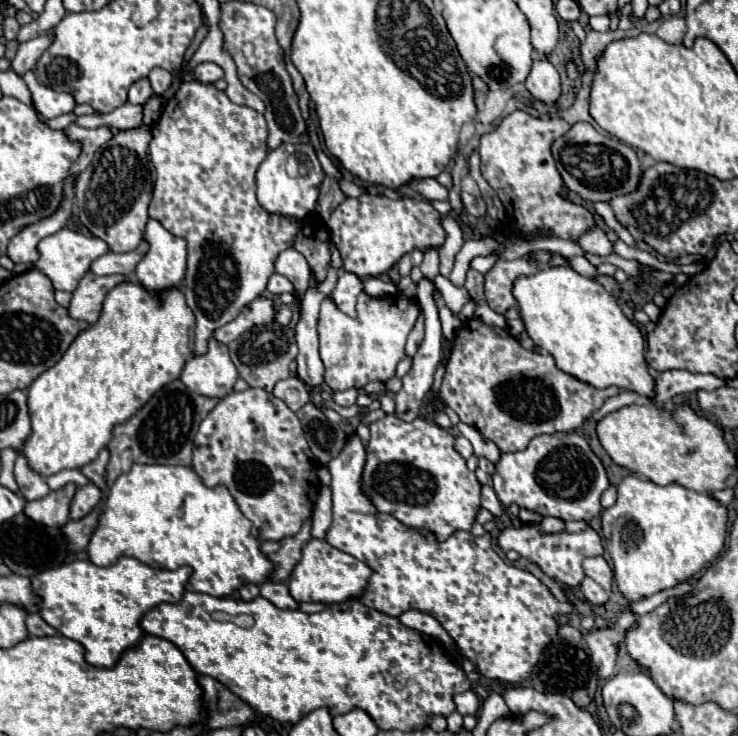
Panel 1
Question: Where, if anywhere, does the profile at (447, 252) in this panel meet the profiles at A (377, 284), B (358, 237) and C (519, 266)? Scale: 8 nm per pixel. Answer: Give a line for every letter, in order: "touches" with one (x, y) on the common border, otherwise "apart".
A: apart
B: touches (443, 230)
C: apart

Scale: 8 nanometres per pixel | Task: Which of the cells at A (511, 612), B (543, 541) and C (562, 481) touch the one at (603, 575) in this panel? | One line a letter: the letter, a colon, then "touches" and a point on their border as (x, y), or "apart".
A: apart
B: touches (588, 556)
C: apart

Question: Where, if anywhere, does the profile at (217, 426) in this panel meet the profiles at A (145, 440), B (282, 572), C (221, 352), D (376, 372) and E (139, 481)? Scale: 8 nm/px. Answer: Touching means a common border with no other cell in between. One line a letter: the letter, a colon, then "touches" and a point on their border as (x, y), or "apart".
A: touches (197, 431)
B: touches (286, 537)
C: touches (227, 395)
D: apart
E: touches (232, 497)

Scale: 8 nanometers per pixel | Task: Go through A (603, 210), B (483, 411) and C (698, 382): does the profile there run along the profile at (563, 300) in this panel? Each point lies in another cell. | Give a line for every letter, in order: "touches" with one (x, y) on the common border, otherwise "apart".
A: apart
B: touches (575, 377)
C: touches (654, 388)

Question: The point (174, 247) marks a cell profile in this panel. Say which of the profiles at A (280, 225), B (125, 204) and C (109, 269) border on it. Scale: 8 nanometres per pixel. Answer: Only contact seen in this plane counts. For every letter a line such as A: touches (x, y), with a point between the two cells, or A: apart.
A: touches (180, 237)
B: touches (145, 227)
C: touches (142, 256)

